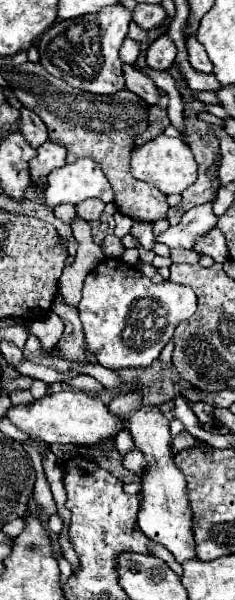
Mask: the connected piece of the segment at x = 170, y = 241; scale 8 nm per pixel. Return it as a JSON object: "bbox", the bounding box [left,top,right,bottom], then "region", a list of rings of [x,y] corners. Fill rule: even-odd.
{"bbox":[154,203,216,249],"region":[[[206,203],[186,211],[176,227],[168,227],[164,233],[156,235],[154,241],[168,247],[192,249],[196,237],[208,233],[212,227],[216,227],[216,215],[212,213],[212,203]]]}

